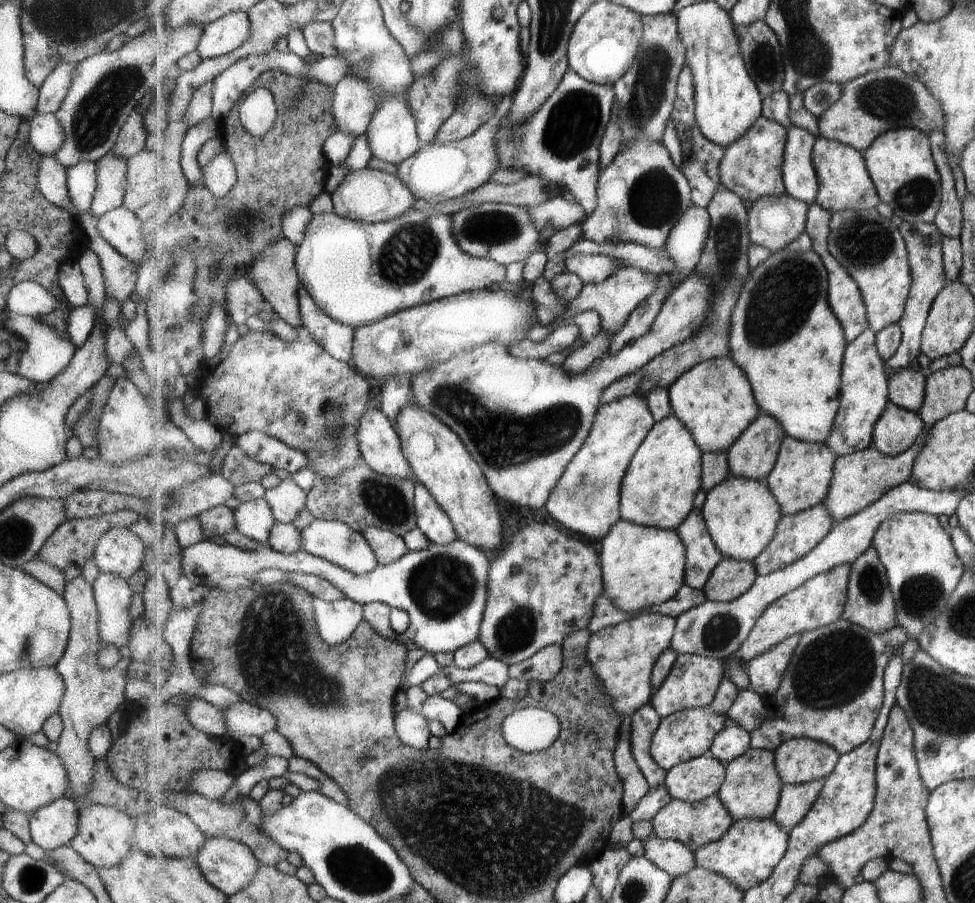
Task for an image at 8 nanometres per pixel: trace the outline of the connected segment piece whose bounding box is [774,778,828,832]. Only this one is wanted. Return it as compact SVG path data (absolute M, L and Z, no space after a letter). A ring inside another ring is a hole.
M828 778L801 785L784 785L781 800L774 818L785 830L791 832L809 814L819 795L823 792Z

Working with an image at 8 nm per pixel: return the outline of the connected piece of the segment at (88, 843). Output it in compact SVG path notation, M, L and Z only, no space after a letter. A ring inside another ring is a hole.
M86 804L78 810L77 832L69 840L68 846L73 848L84 862L94 868L117 867L117 864L133 849L134 822L131 813L123 813L117 808Z

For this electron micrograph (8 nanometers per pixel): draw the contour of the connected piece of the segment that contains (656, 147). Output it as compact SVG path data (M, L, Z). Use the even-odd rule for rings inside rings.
M637 138L629 146L623 146L619 156L613 160L599 178L597 210L583 224L583 239L594 243L605 241L627 241L641 244L655 252L663 252L670 239L671 230L694 205L692 189L687 176L679 170L670 151L659 142Z

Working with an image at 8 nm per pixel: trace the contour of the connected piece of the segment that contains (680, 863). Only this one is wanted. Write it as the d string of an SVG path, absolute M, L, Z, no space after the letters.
M655 836L647 840L645 850L645 857L658 868L669 872L673 879L684 876L698 867L694 851L683 842L659 839Z

